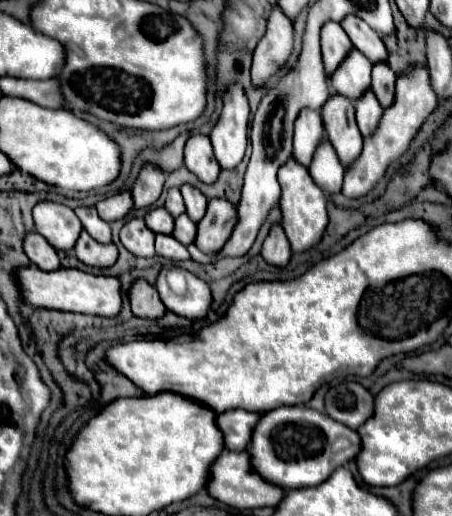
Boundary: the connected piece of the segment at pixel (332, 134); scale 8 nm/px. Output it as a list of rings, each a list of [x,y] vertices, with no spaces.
[[[343,96],[329,98],[323,106],[323,122],[341,164],[349,168],[363,150],[363,136],[355,122],[355,104]]]

